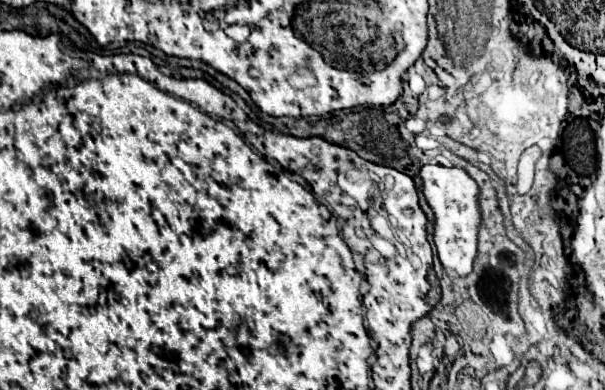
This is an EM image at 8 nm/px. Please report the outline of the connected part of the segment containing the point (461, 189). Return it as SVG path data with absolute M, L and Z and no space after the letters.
M427 164L421 168L421 178L423 178L423 194L435 214L433 240L439 252L439 260L443 268L455 270L459 276L467 276L477 256L479 186L461 168L445 168L445 166L433 166L433 164Z

